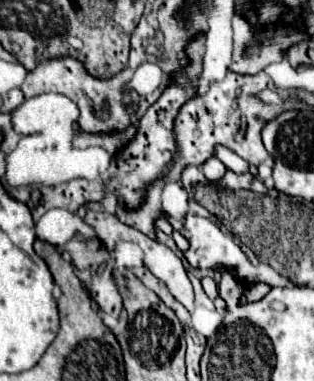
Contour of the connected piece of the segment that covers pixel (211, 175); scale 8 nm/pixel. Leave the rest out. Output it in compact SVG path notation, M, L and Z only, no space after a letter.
M209 157L209 159L201 165L201 171L205 173L205 177L207 177L209 181L217 181L217 179L223 177L225 165L223 165L217 157Z

